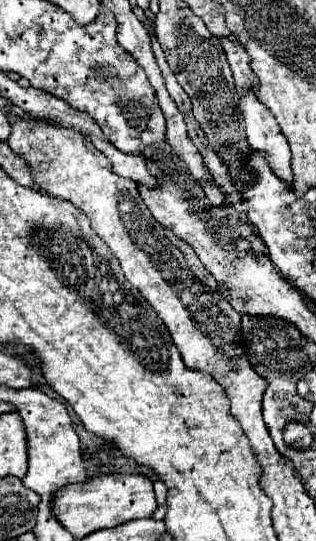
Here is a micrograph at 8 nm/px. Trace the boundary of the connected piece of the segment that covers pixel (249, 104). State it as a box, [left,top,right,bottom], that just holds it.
[240,93,292,189]

